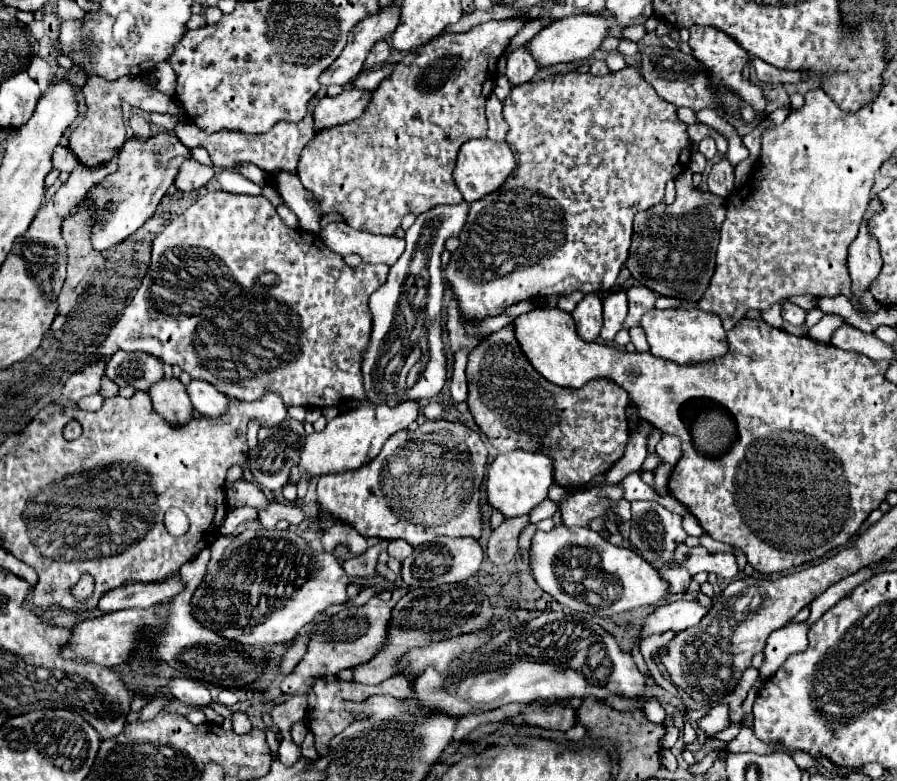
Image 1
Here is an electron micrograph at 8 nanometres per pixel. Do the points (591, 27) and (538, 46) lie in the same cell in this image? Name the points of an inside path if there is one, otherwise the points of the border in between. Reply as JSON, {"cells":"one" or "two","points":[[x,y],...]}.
{"cells":"one","points":[[564,40]]}

